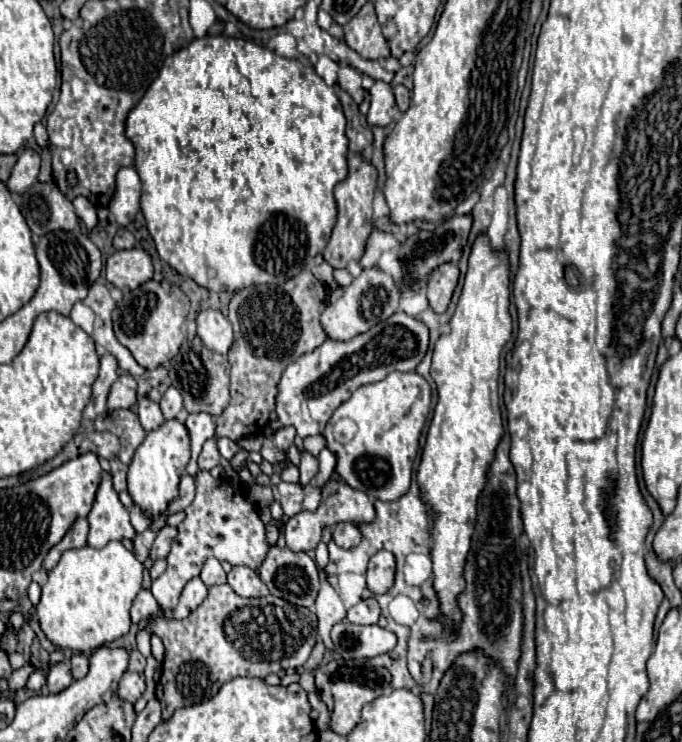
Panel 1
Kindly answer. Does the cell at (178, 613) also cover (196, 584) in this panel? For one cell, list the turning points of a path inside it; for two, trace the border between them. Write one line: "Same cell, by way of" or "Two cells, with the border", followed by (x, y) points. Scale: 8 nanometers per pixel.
Same cell, by way of (180, 610), (189, 592)

